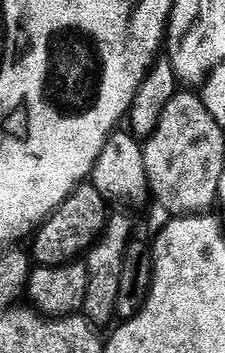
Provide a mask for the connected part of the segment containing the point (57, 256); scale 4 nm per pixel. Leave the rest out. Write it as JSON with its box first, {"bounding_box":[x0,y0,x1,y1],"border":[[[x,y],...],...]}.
{"bounding_box":[30,183,110,266],"border":[[[91,183],[79,185],[62,204],[48,216],[48,220],[36,230],[31,238],[30,256],[37,266],[71,265],[83,258],[96,240],[104,234],[110,216],[109,202]]]}

